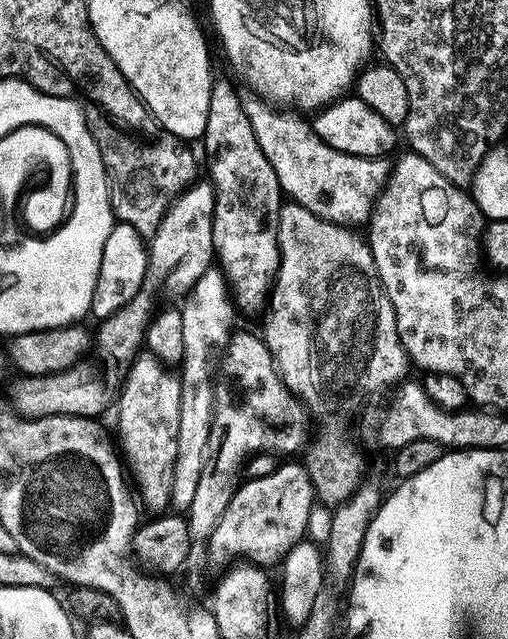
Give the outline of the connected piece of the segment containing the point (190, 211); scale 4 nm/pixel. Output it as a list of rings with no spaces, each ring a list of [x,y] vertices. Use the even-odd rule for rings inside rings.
[[[193,182],[172,201],[172,205],[166,210],[166,214],[162,218],[162,222],[158,226],[155,236],[150,240],[150,260],[160,272],[168,272],[168,288],[172,292],[181,292],[187,294],[191,292],[192,287],[198,282],[198,278],[202,278],[202,274],[206,274],[208,268],[213,267],[214,253],[214,226],[212,219],[214,218],[216,206],[216,190],[211,183],[199,184]]]

